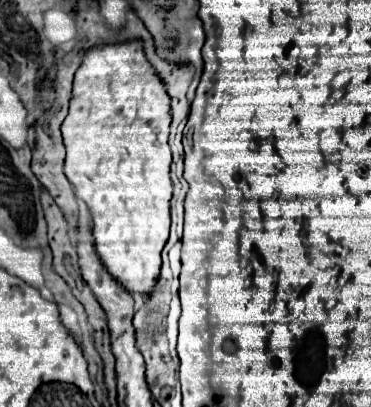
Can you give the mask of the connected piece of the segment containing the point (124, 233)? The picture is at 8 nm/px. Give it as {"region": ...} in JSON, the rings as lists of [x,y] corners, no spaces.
{"region":[[[138,40],[126,42],[126,44],[110,44],[110,46],[96,46],[94,50],[88,50],[82,66],[76,72],[74,78],[74,88],[72,88],[72,102],[70,102],[70,112],[62,124],[62,134],[64,134],[64,144],[68,150],[66,156],[66,178],[74,186],[74,196],[78,200],[84,200],[86,208],[90,210],[92,216],[92,242],[96,248],[96,254],[108,274],[120,282],[130,294],[142,294],[144,298],[152,294],[156,280],[160,276],[160,252],[168,240],[168,230],[170,230],[170,198],[172,198],[172,180],[170,180],[170,164],[172,164],[172,154],[168,146],[168,128],[170,128],[170,96],[166,94],[164,82],[156,76],[154,68],[144,56],[142,44]]]}

